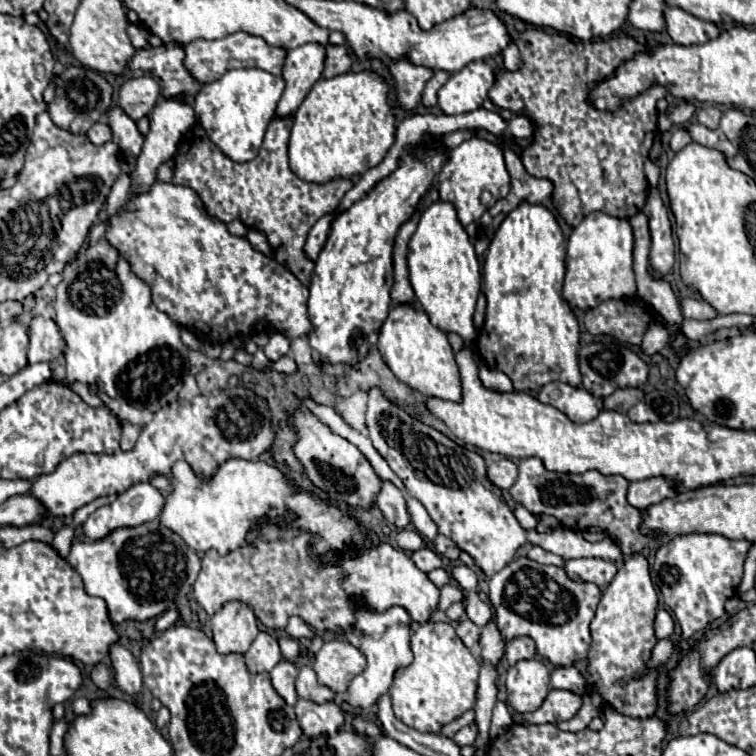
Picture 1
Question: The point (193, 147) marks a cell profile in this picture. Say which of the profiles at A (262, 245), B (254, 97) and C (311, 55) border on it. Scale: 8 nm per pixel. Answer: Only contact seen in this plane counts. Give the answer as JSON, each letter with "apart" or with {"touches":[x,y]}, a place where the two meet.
{"A":{"touches":[266,237]},"B":{"touches":[224,152]},"C":{"touches":[283,116]}}

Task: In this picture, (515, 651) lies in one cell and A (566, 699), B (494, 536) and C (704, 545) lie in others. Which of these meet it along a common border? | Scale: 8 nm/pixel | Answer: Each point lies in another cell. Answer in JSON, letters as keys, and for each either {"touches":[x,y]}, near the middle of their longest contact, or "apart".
{"A":"apart","B":"apart","C":"apart"}

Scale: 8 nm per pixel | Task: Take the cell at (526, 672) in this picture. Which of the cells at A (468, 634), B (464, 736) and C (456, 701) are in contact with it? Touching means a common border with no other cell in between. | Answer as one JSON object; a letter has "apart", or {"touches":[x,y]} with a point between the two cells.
{"A":"apart","B":"apart","C":"apart"}

